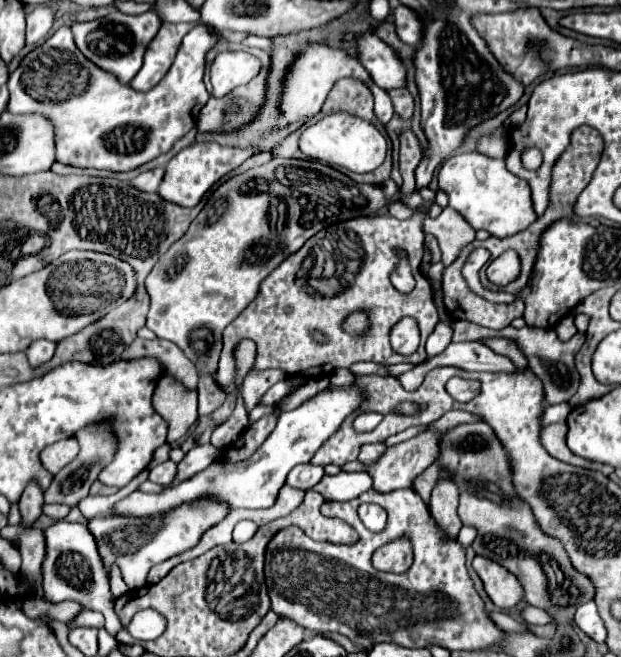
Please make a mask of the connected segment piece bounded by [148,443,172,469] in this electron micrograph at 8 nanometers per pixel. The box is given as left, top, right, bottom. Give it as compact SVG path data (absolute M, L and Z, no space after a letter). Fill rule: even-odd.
M165 443L161 447L159 447L155 451L155 453L153 455L153 459L148 466L148 469L152 469L156 465L159 465L159 464L164 463L165 461L169 460L169 452L171 449L172 448L167 443Z

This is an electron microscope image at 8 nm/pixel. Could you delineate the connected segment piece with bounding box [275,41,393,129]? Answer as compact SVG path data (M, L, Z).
M309 41L297 53L289 73L283 77L283 93L281 93L281 103L279 103L279 121L275 123L275 127L285 129L285 127L289 127L289 125L293 125L297 121L307 123L309 119L313 119L321 111L321 105L325 103L325 97L329 95L333 83L339 81L341 77L355 77L355 79L361 79L363 83L367 83L367 87L371 89L371 93L375 97L375 115L377 115L377 119L389 123L389 119L393 117L391 97L389 97L389 93L385 93L381 87L377 87L373 83L371 75L365 71L359 57L349 55L343 47L333 47L333 45L323 43L323 41Z

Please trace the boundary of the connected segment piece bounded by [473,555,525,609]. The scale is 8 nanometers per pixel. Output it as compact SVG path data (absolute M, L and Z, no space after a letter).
M477 555L473 559L473 569L481 577L487 595L497 607L513 609L525 599L523 585L503 565Z

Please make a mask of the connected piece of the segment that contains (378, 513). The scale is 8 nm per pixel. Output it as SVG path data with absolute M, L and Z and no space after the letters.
M362 504L358 508L358 514L363 525L373 533L381 533L387 525L387 513L379 505Z

